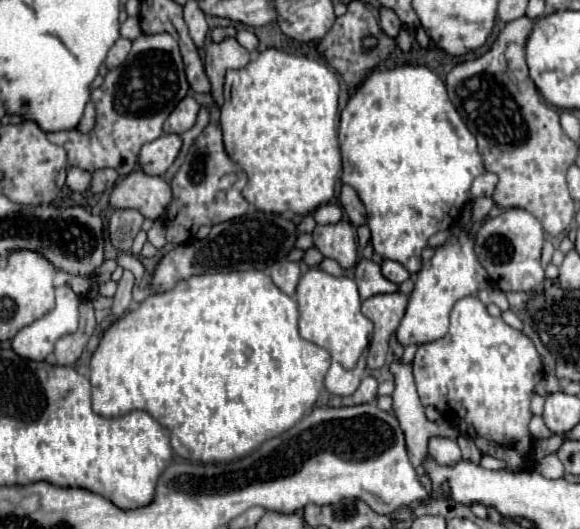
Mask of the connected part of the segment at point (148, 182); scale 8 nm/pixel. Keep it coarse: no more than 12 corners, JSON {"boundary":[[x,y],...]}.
{"boundary":[[133,171],[115,185],[113,209],[157,219],[171,201],[163,177]]}

